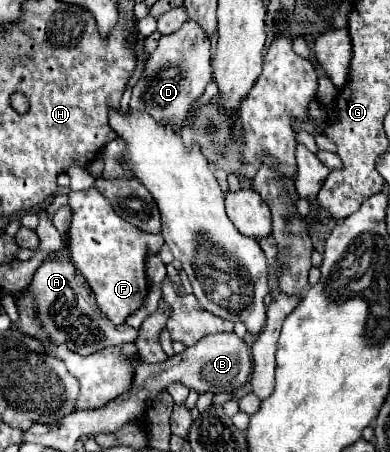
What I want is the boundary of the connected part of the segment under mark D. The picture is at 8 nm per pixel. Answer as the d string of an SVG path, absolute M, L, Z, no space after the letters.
M187 20L181 30L165 34L159 40L157 50L149 56L143 76L133 86L131 112L147 112L161 124L171 124L175 130L183 124L193 102L205 92L205 86L211 82L211 52L207 34Z

